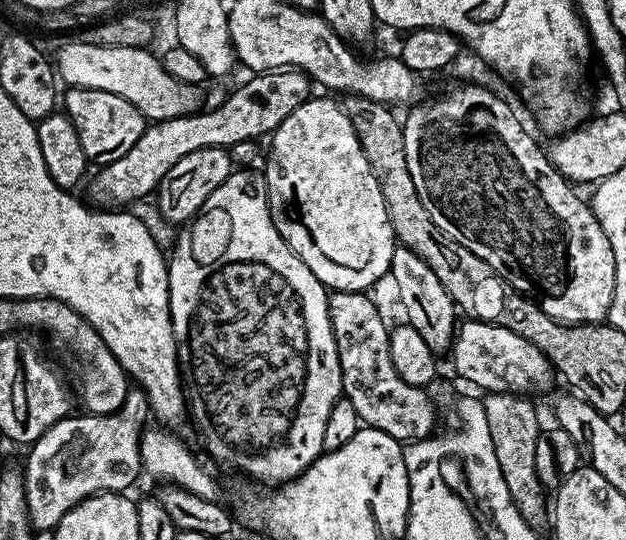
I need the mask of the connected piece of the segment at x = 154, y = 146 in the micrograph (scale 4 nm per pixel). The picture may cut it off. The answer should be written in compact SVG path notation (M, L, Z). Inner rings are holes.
M299 69L271 70L269 73L255 73L248 78L250 79L243 86L236 87L227 96L223 106L218 106L215 110L202 108L192 114L166 118L162 122L151 121L140 136L140 140L136 140L136 144L132 144L132 148L128 148L128 152L124 152L120 160L112 160L97 171L99 174L94 179L93 177L89 179L89 182L91 181L89 201L98 208L126 208L133 203L149 199L157 191L164 176L167 176L168 172L188 153L202 148L233 148L232 146L238 146L241 142L250 142L253 138L265 139L273 135L274 130L280 128L280 124L284 124L284 120L288 120L288 116L292 116L292 112L296 112L296 108L300 108L300 104L304 104L312 96L310 90L312 79L309 74L304 74Z

